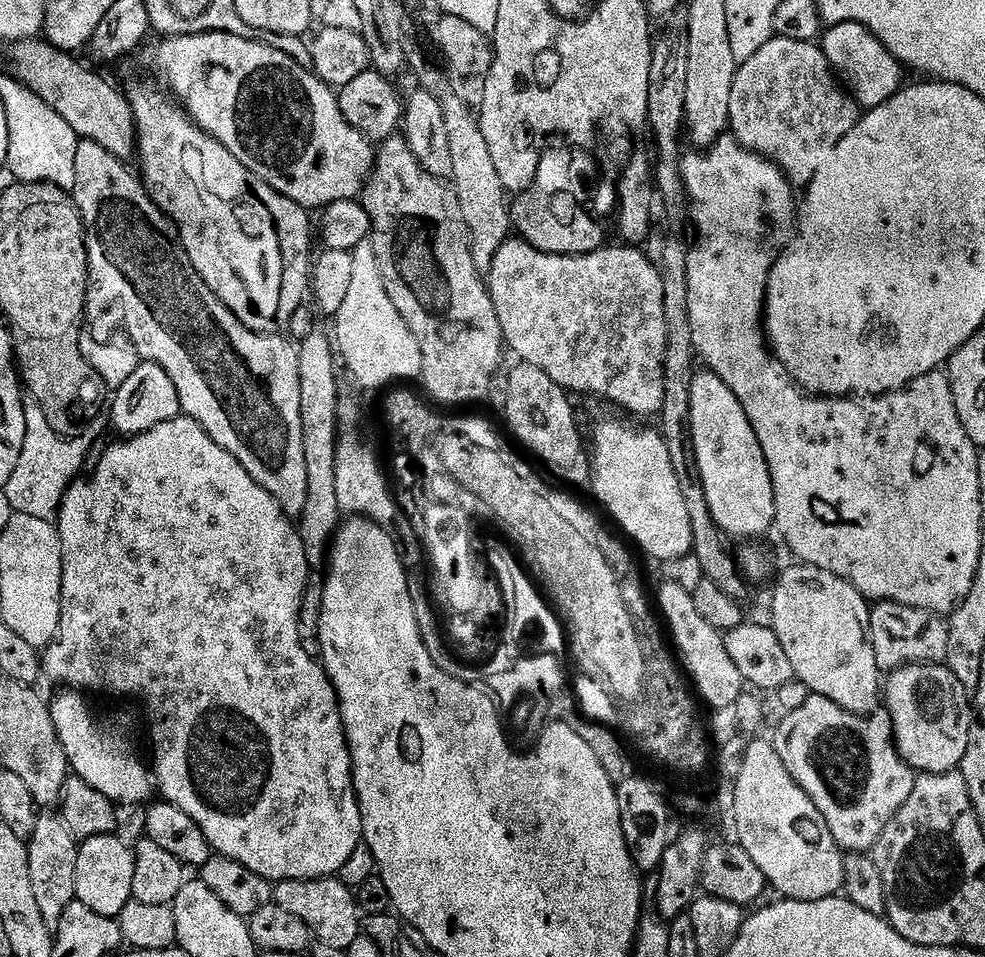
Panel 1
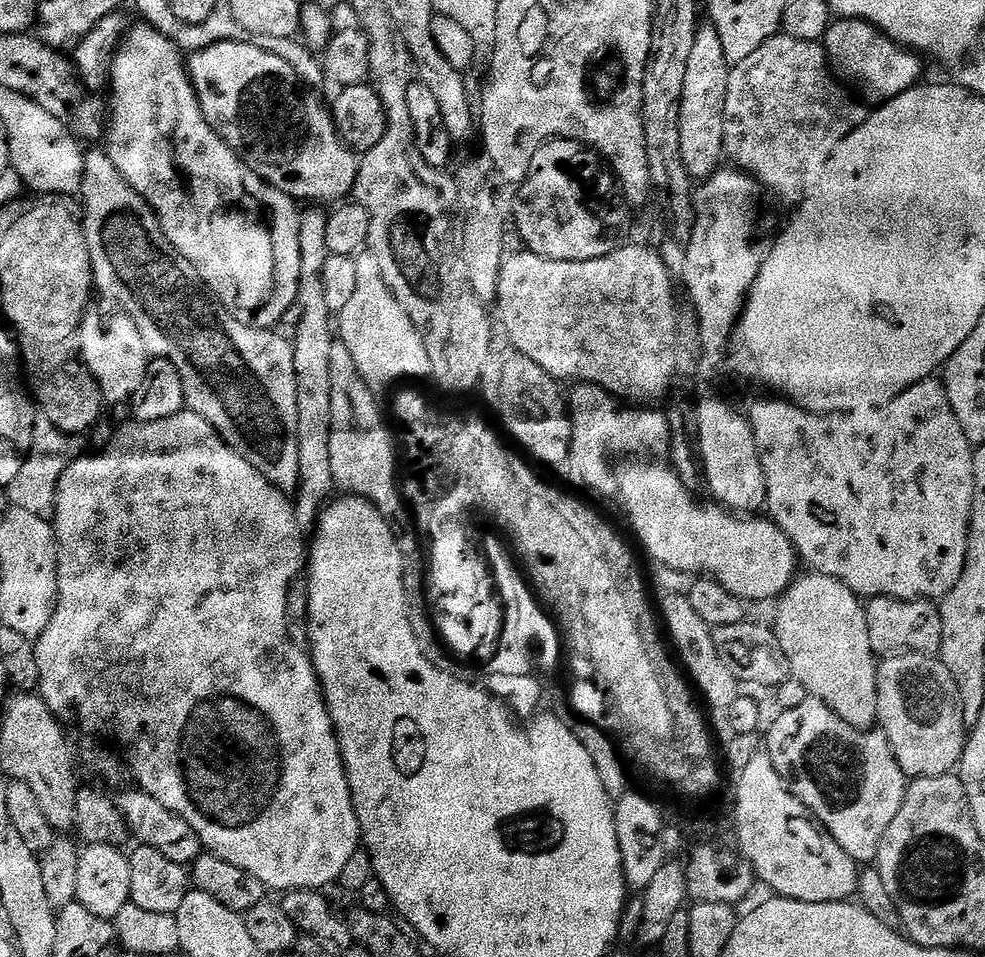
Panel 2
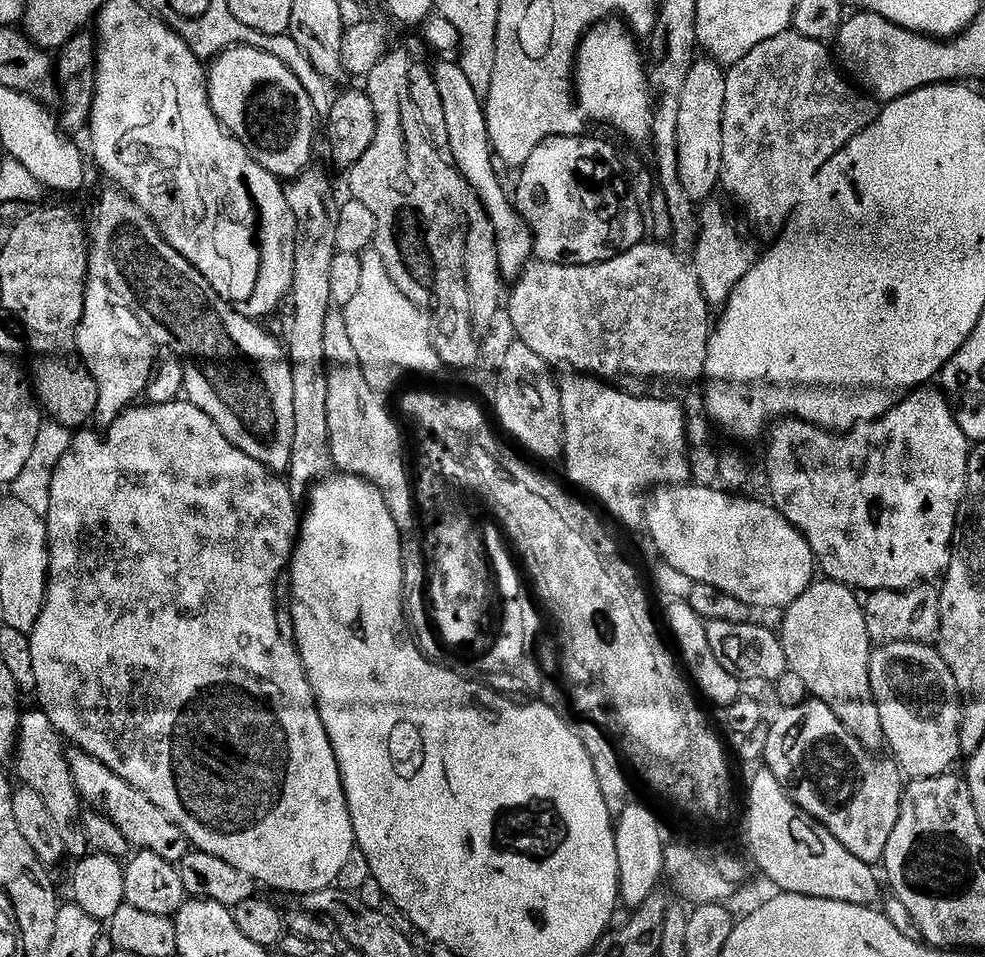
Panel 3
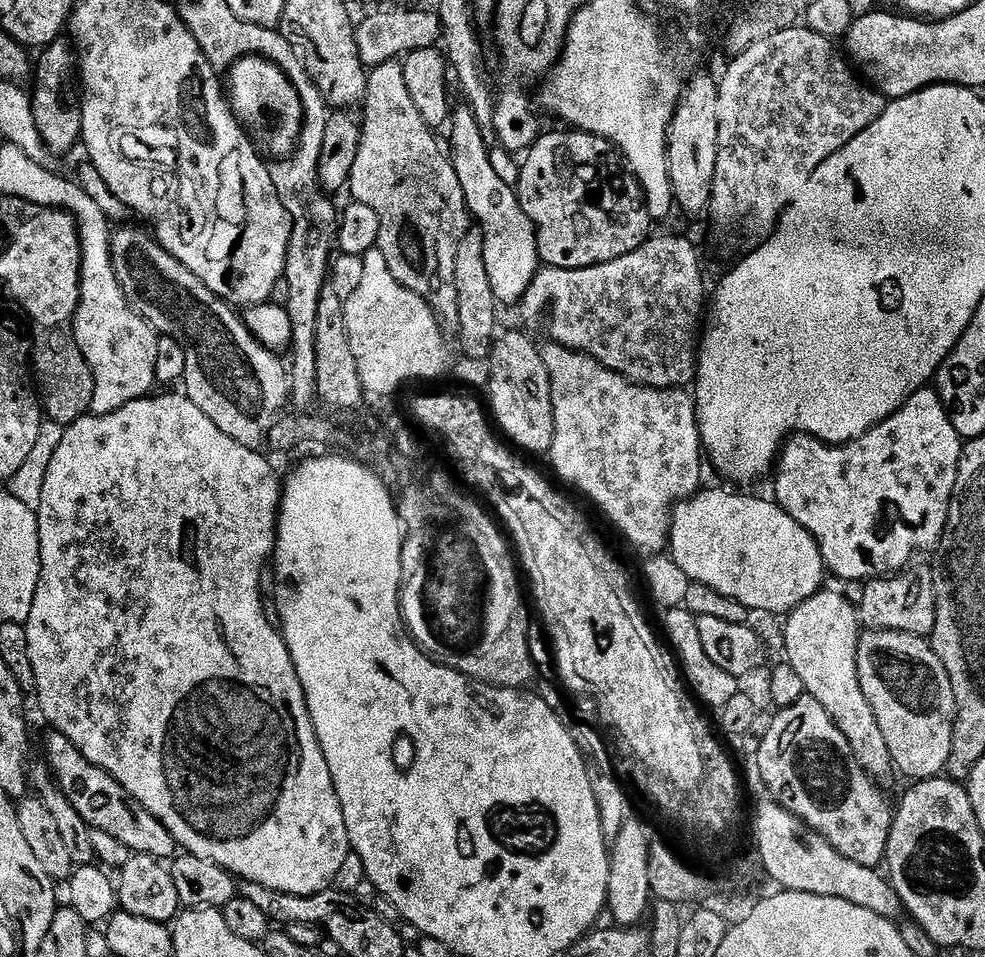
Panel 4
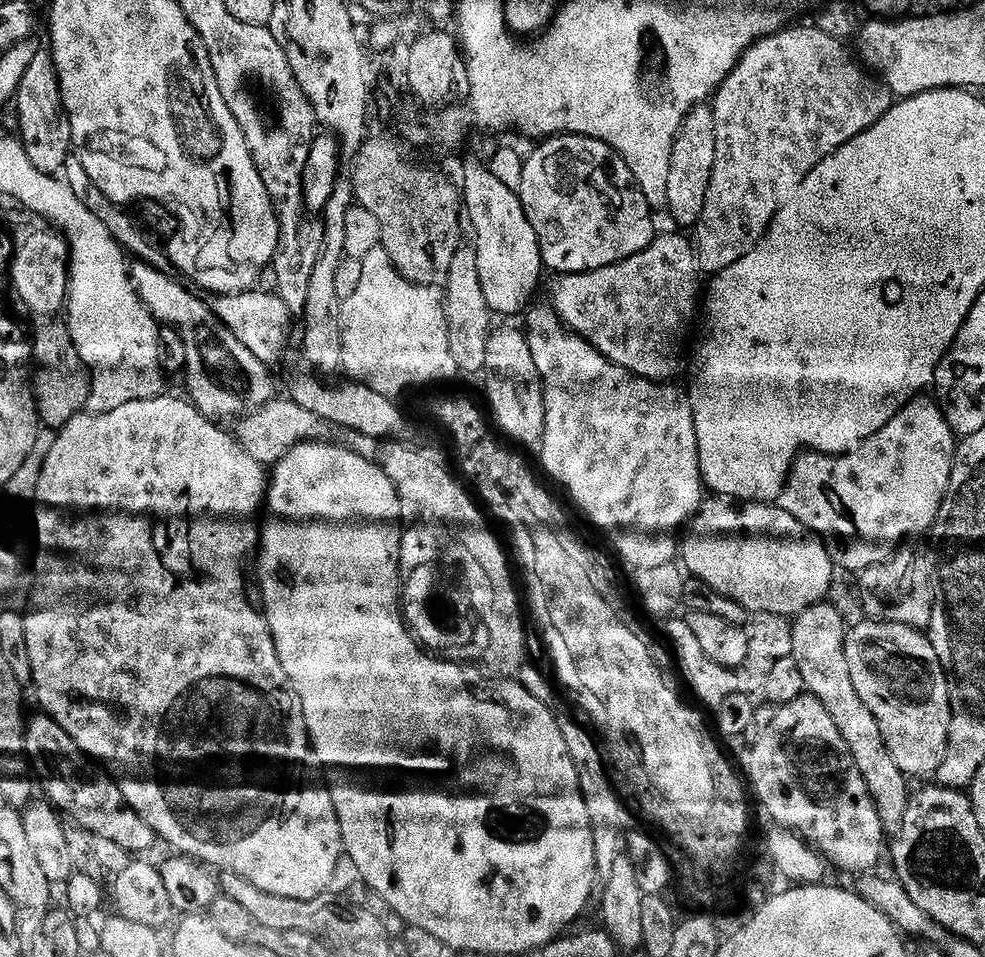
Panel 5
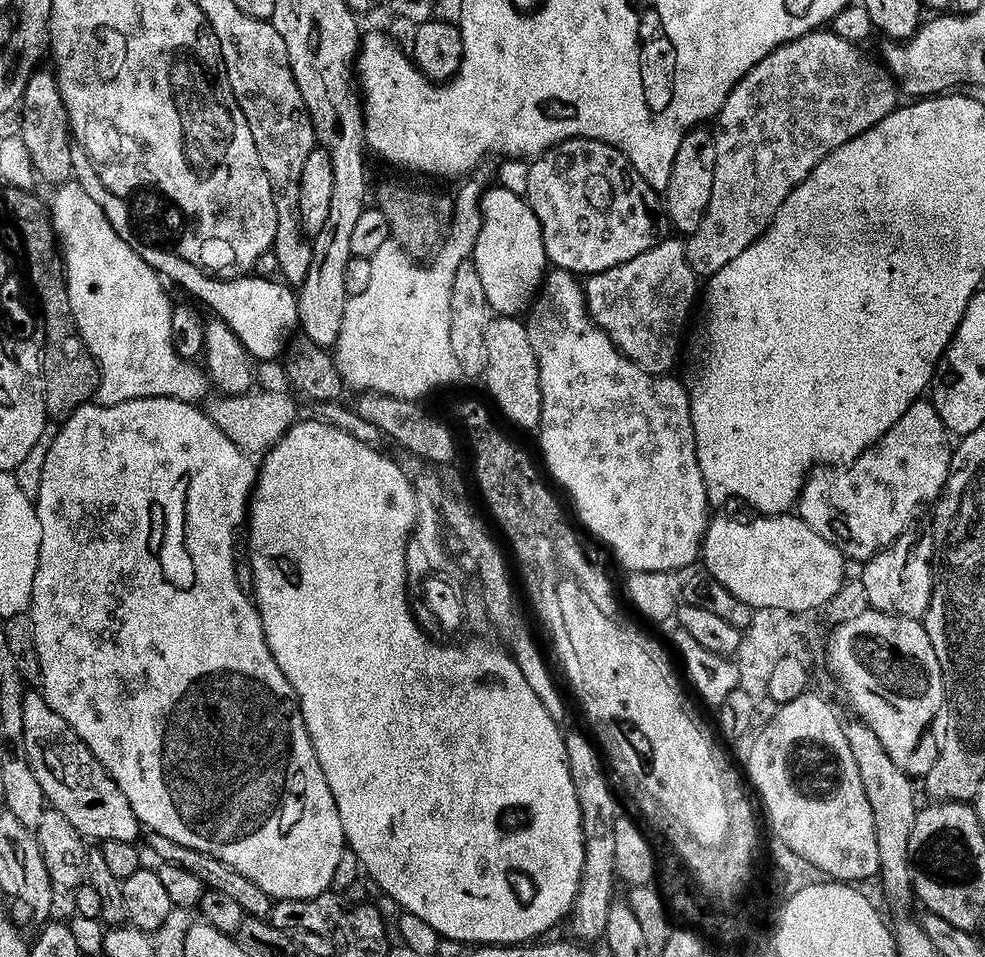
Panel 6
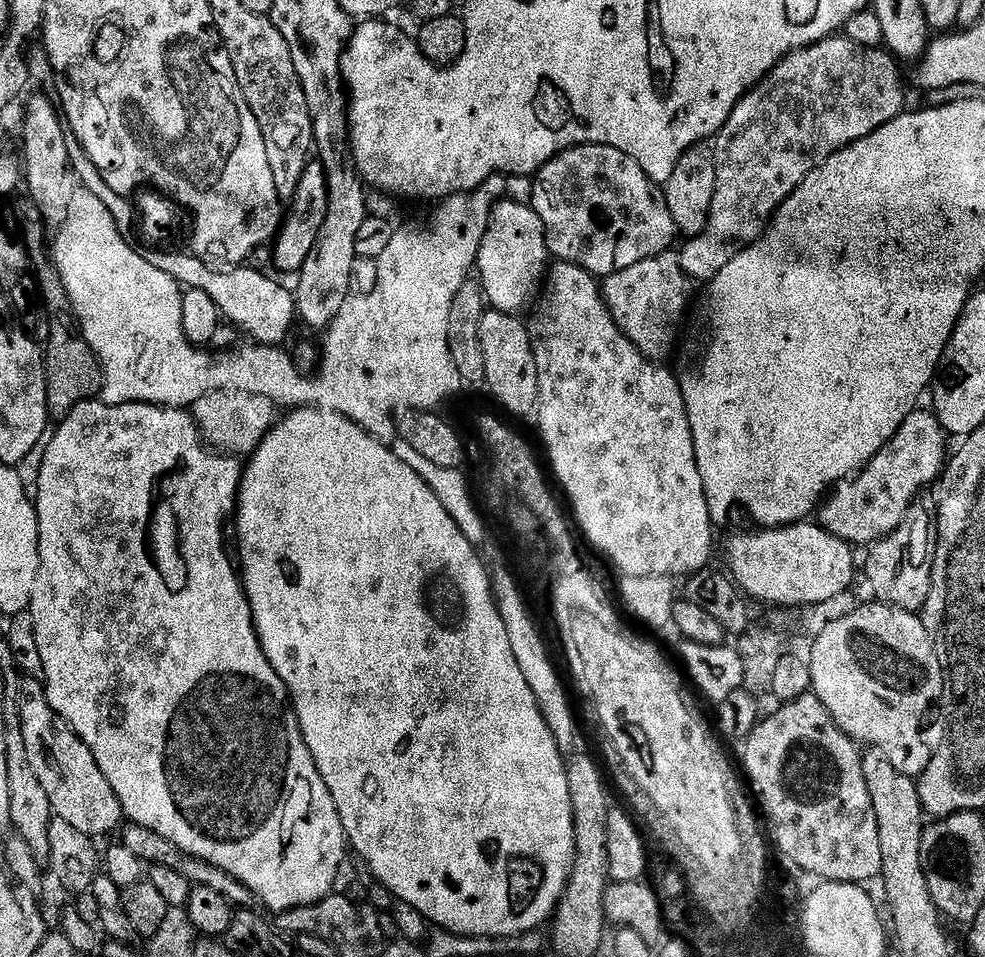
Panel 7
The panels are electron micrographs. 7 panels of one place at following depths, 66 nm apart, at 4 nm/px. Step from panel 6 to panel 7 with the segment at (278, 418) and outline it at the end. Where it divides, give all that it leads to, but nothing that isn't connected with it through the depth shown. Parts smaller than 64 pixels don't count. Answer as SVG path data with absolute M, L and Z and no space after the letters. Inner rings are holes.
M245 387L211 391L192 404L190 414L201 437L213 448L236 458L250 456L276 421L276 406L262 395L249 394Z

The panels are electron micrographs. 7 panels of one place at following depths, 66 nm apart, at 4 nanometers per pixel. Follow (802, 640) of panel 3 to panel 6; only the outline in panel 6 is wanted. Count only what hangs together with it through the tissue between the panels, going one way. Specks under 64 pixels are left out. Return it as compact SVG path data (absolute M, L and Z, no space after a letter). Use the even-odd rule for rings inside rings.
M850 722L844 724L846 742L850 742L850 751L854 754L854 762L858 762L858 774L862 774L862 786L866 786L866 799L870 801L870 810L874 810L874 830L878 838L878 858L880 859L879 883L884 883L884 892L892 900L904 904L913 899L912 890L912 859L910 858L910 834L914 832L914 822L918 811L916 804L916 788L913 777L907 776L886 754L886 746L878 739L878 734L870 730L870 726L863 722Z

